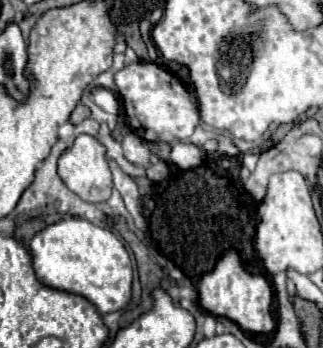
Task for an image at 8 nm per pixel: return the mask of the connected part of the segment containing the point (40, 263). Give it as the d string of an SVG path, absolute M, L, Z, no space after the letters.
M62 218L36 232L28 250L34 272L44 286L84 296L100 314L120 310L128 304L132 290L132 264L124 244L112 234L112 230L94 226L82 218Z

